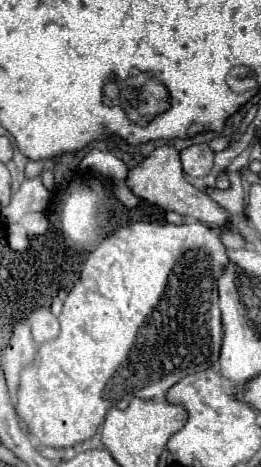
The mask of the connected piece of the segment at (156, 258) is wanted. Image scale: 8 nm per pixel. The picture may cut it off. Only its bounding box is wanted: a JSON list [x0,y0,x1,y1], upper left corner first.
[18,222,228,448]

